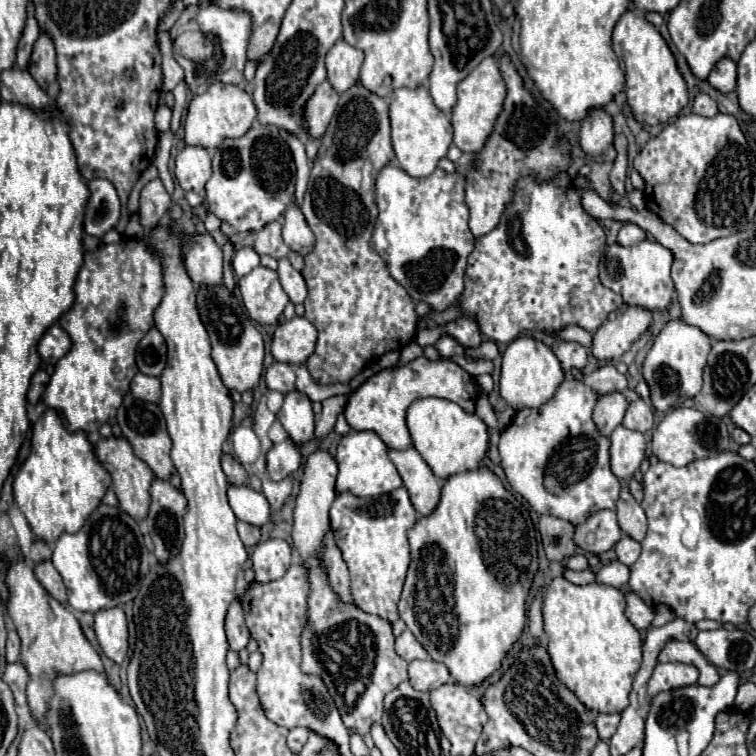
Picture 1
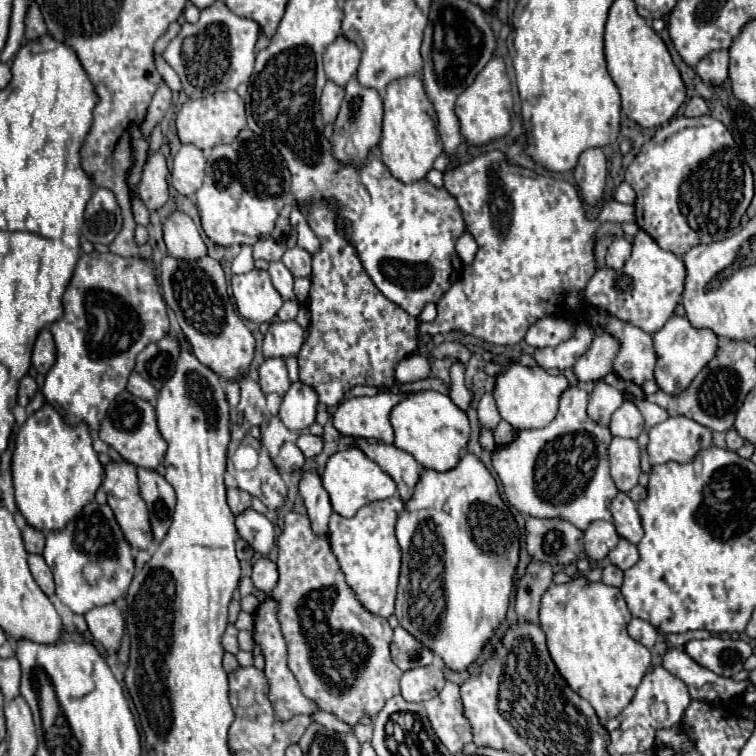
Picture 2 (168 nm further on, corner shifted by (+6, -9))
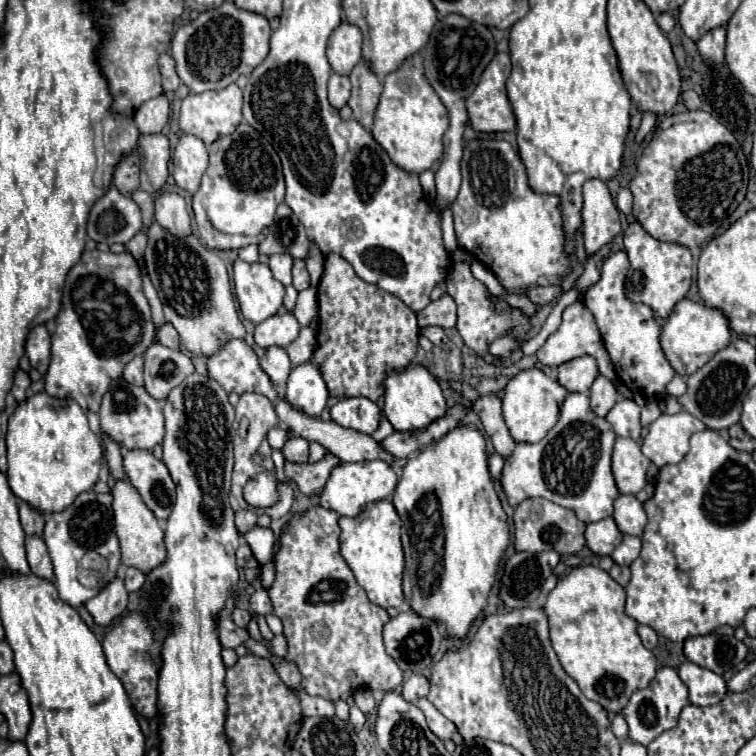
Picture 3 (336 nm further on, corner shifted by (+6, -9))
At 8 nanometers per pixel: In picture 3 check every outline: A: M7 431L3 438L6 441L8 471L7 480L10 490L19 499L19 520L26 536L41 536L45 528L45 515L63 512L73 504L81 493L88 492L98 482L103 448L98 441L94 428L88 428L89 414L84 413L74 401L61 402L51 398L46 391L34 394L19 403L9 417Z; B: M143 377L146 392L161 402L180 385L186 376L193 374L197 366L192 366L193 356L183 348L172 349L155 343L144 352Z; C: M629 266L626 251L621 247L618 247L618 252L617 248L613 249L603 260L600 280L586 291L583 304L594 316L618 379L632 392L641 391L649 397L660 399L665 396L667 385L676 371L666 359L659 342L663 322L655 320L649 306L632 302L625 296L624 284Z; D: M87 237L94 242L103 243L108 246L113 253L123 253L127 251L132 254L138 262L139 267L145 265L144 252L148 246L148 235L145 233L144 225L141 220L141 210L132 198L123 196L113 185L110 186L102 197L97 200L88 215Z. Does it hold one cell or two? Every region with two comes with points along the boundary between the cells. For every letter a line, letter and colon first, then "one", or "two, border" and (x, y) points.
A: two, border (20, 501), (25, 501), (44, 515)
B: one
C: one
D: two, border (144, 231), (138, 231), (125, 243), (117, 242), (109, 247)

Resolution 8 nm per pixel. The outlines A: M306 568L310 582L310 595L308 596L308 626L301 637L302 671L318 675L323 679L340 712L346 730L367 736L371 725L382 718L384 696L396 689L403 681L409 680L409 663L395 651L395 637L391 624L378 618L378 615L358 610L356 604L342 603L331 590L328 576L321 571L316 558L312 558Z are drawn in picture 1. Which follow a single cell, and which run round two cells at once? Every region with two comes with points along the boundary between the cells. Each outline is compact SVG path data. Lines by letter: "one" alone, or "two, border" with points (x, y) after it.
A: one

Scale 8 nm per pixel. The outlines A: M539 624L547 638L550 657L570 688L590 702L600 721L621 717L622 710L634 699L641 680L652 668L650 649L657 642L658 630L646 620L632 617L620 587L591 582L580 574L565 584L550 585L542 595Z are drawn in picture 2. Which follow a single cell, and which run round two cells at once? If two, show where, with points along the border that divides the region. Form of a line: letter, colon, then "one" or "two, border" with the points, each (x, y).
A: two, border (632, 617), (626, 626), (627, 632), (649, 649)

